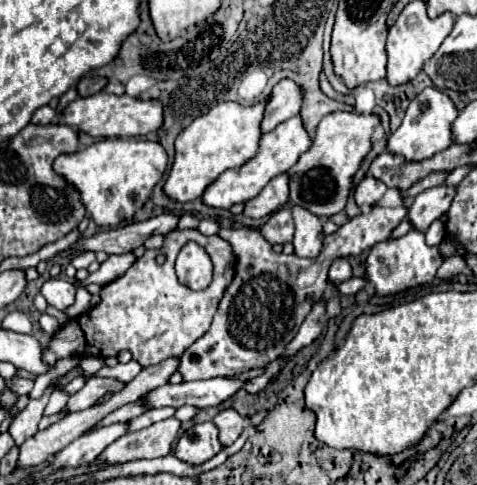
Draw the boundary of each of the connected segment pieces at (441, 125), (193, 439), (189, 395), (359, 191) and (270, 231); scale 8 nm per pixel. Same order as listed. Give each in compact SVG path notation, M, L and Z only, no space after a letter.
M425 88L421 94L417 94L417 98L409 104L407 114L401 122L401 126L389 136L387 140L387 152L391 154L401 154L405 156L407 162L421 162L427 160L431 156L435 156L437 152L445 150L451 146L451 132L449 132L449 124L459 116L455 104L451 102L451 98L437 90L437 88Z
M203 422L195 424L179 438L175 456L187 464L199 466L219 454L221 448L223 446L217 440L217 426L213 422Z
M209 378L181 384L165 384L147 396L147 404L151 408L173 406L181 408L185 404L193 404L199 408L219 406L241 390L243 382L235 378Z
M365 176L357 186L355 186L355 202L357 206L363 206L363 204L371 204L375 206L383 194L385 194L385 184L381 184L381 180L373 178L373 176Z
M281 208L271 214L267 224L261 228L263 238L269 244L287 244L293 240L293 216L289 208Z

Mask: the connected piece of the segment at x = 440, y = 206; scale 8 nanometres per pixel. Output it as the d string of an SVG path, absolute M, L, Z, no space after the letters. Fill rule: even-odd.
M445 184L421 192L409 206L407 214L407 218L413 222L413 228L425 232L433 220L441 218L441 214L449 210L455 192L457 192L455 186L445 186Z

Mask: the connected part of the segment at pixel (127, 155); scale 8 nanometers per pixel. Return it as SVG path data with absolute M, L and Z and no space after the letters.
M105 138L73 154L61 154L53 162L53 170L63 176L81 194L81 202L95 220L97 226L117 226L121 220L129 220L151 196L153 186L163 178L167 170L167 154L157 142L135 138Z

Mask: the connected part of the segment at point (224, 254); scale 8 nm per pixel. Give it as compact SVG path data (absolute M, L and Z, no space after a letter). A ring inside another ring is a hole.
M185 230L169 232L165 236L163 248L147 250L121 278L103 286L101 302L95 308L83 312L81 316L69 320L63 328L59 328L59 332L51 340L49 350L45 350L45 362L53 366L59 358L73 354L107 358L117 356L121 350L129 350L133 354L133 360L137 360L141 366L151 366L159 364L165 358L181 356L181 352L189 348L189 344L193 344L209 330L213 312L217 310L217 304L235 274L235 259L231 260L229 244L225 244L225 240L221 240L219 236L201 234L201 240L193 242L197 242L209 254L213 262L213 282L201 292L193 292L191 288L179 284L171 268L179 250L189 240L193 240L193 230L189 230L189 236L185 236ZM159 254L165 256L163 264L157 264L155 260Z

